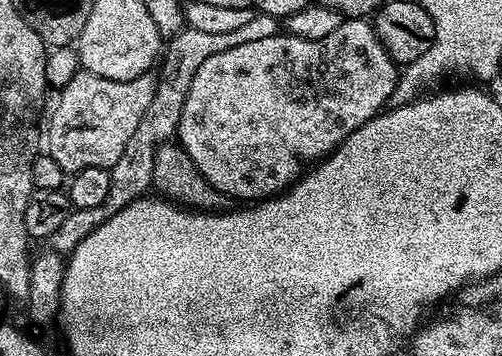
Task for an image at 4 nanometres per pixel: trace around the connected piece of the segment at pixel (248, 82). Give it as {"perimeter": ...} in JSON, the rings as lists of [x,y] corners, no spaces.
{"perimeter":[[[343,19],[336,31],[322,39],[279,35],[268,39],[256,39],[256,43],[240,43],[240,47],[232,47],[232,51],[220,51],[220,55],[212,55],[204,59],[204,63],[200,63],[200,71],[196,71],[192,87],[188,87],[188,95],[184,99],[184,111],[180,115],[176,141],[188,155],[188,159],[192,159],[192,163],[198,168],[198,174],[211,189],[219,194],[227,193],[230,197],[243,197],[243,202],[253,203],[289,189],[307,169],[332,153],[337,145],[344,143],[344,139],[348,139],[352,131],[356,131],[363,123],[383,112],[394,96],[399,76],[399,66],[380,43],[373,24],[366,19]]]}

